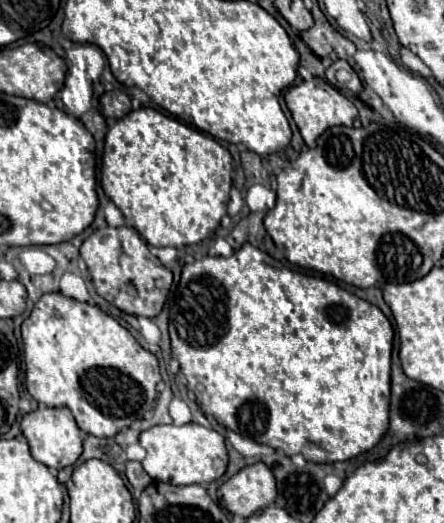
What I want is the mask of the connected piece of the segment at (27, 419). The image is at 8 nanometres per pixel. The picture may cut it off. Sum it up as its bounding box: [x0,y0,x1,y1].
[21,408,83,470]

